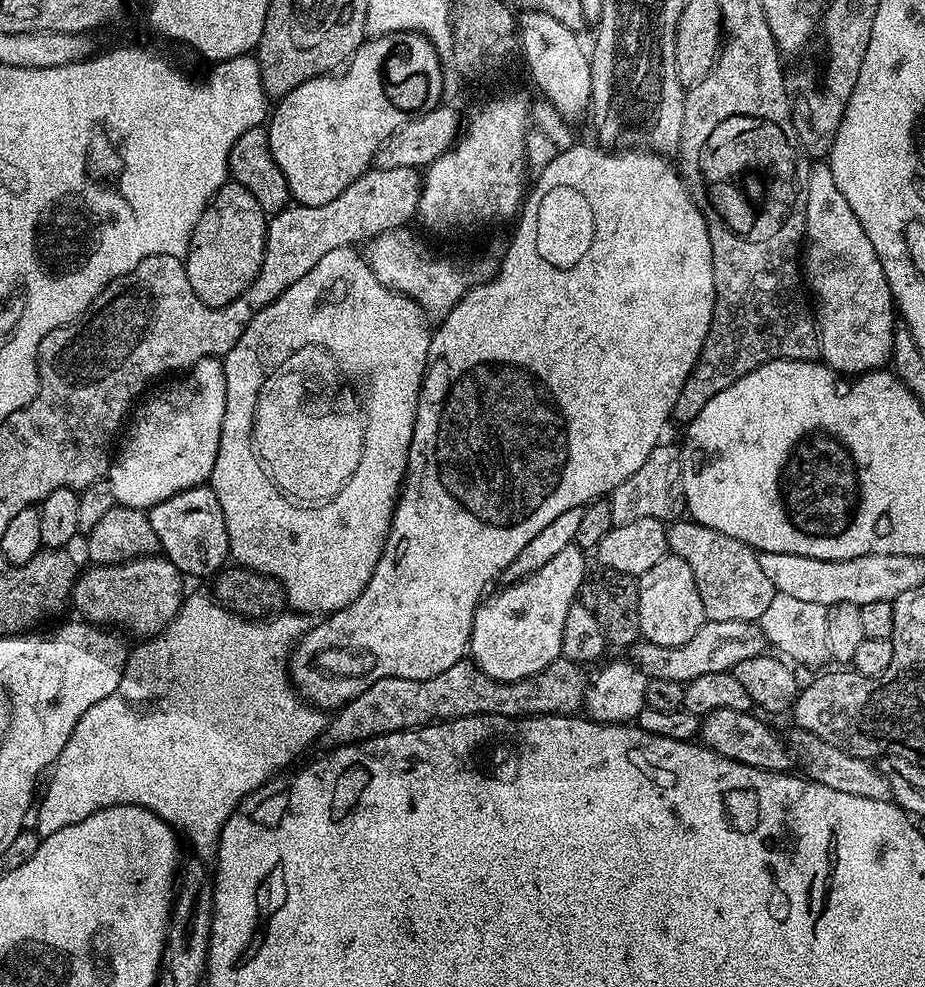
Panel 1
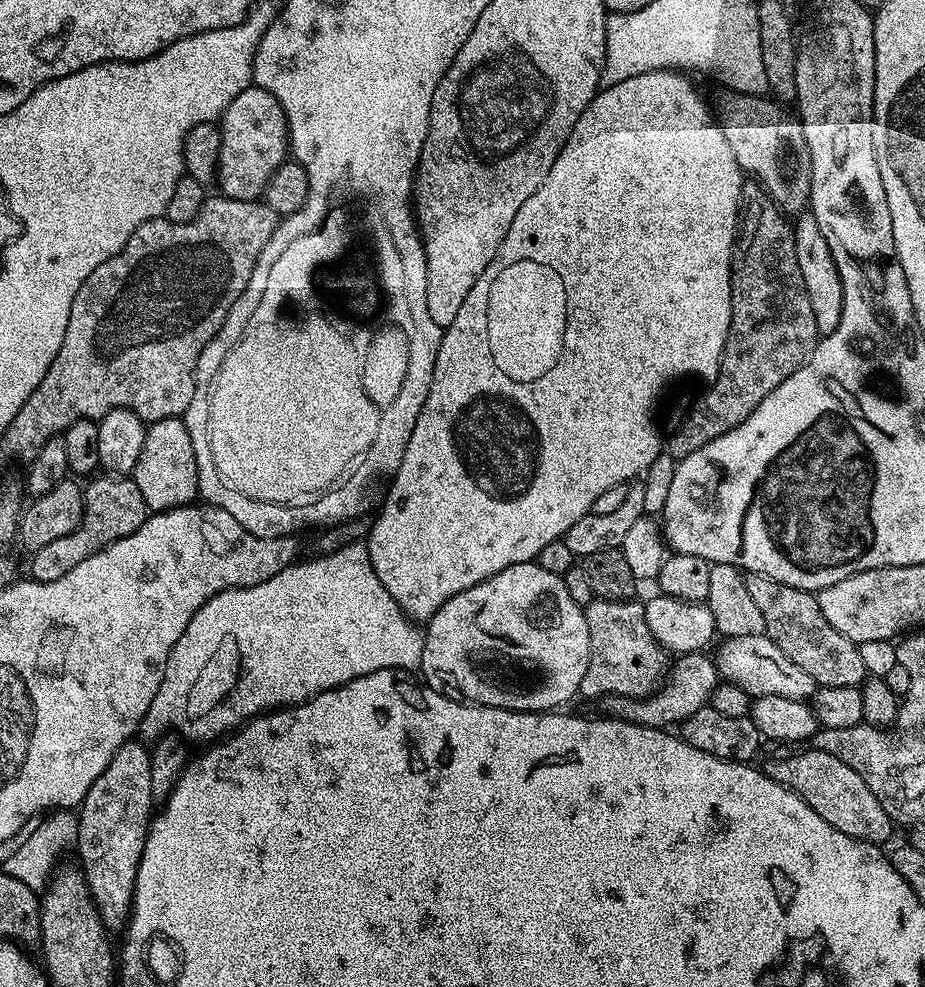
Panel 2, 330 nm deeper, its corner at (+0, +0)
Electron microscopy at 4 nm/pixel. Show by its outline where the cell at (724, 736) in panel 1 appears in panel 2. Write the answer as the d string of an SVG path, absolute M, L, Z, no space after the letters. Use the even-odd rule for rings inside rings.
M809 747L807 751L797 751L795 756L781 760L769 759L768 765L763 765L762 770L771 780L778 782L781 789L798 794L798 798L807 802L810 810L814 810L814 814L826 818L826 822L830 822L830 826L834 826L834 830L842 830L842 834L846 834L850 838L858 838L868 846L887 845L887 840L892 836L894 821L886 814L886 810L882 810L882 802L878 802L878 798L874 798L874 790L870 790L870 786L866 786L866 782L859 774L854 774L854 770L850 770L850 766L846 766L846 762L838 762L838 758L834 758L834 754L826 754L813 747Z

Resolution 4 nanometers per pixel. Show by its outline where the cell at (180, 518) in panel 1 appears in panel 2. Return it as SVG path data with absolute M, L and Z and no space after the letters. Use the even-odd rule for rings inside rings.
M179 416L153 420L147 425L147 430L142 454L138 454L136 468L130 473L131 479L136 481L149 513L185 508L197 499L200 491L198 462L194 458L194 442L190 442L190 430Z

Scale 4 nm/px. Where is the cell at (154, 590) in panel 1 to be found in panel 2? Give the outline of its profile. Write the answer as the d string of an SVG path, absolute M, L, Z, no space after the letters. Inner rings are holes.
M100 474L89 479L84 488L82 522L74 531L66 534L66 538L58 538L55 542L42 546L42 550L31 553L31 579L38 582L55 582L56 579L62 578L62 574L70 574L70 570L74 570L78 562L86 562L90 554L98 554L98 550L134 534L134 530L138 530L138 526L142 526L142 522L146 522L149 515L135 480L111 474Z

